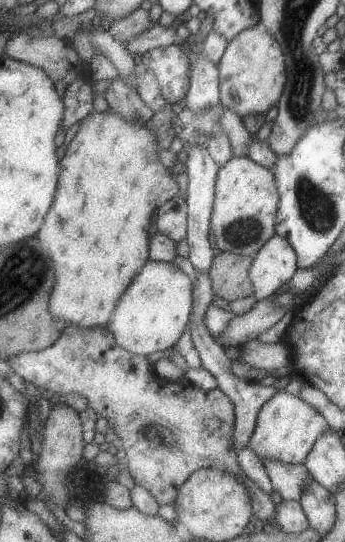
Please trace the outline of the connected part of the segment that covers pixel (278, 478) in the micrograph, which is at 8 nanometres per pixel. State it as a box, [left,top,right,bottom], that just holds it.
[264,461,313,501]

